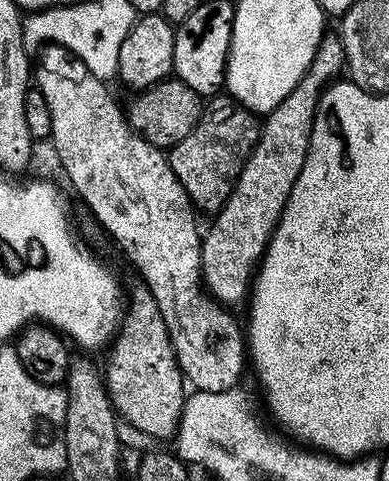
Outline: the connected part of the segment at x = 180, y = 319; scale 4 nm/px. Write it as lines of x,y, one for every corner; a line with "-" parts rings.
41,72
36,73
35,86
43,94
43,98
47,98
47,107
51,110
51,145
57,151
57,156
61,159
61,168
65,171
67,179
73,183
75,191
81,195
81,200
97,215
97,220
118,240
119,243
125,244
125,252
133,259
133,264
137,267
140,279
143,281
150,294
155,298
155,302
159,306
159,314
163,314
163,322
169,331
169,337
173,343
174,354
177,356
178,366
184,379
198,392
223,392
231,391
242,383
241,375
244,374
245,368
247,372
247,336
237,325
236,320
227,312
222,305
216,300
210,298
201,283
201,242
202,233
197,233
197,220
194,209
191,207
189,195
183,190
183,186
179,182
179,178
175,178
175,174
169,165
168,155
160,148
154,148
153,145
147,143
140,134
129,124
126,113
117,105
117,100
108,92
106,81
97,79
96,76
88,74
82,75
82,80
72,80
69,76
60,76
57,72

